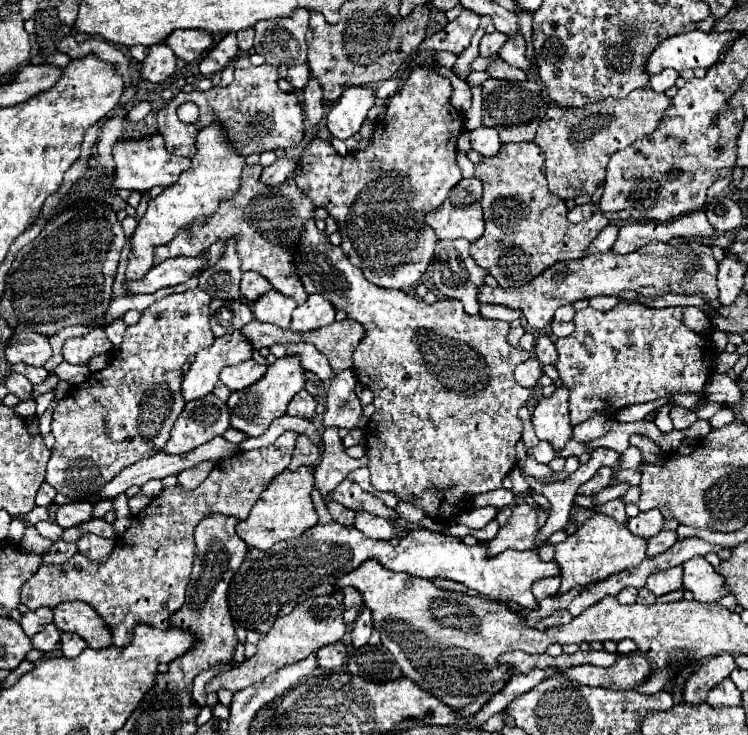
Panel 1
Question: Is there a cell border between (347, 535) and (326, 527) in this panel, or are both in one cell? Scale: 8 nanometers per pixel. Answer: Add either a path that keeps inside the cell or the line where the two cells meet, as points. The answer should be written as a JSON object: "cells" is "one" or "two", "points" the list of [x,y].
{"cells":"one","points":[[334,537]]}

